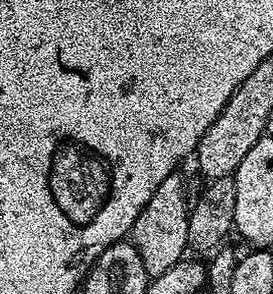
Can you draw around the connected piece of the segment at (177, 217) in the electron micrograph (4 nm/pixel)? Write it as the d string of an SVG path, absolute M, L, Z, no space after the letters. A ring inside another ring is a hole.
M176 173L165 177L165 181L157 185L157 193L149 197L149 205L141 209L137 221L131 227L130 242L134 243L137 253L141 255L141 265L145 265L145 273L149 277L173 269L173 265L177 265L189 251L189 195L187 199L187 187L183 184L181 175Z

